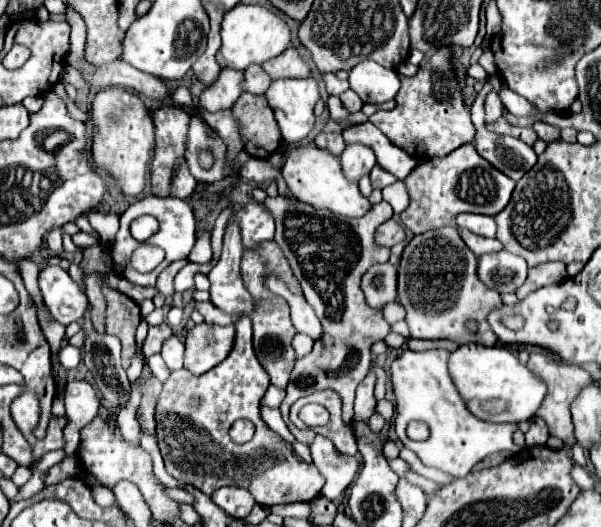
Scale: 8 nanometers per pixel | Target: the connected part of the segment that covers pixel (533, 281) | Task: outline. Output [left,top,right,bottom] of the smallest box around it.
[516,261,568,299]

